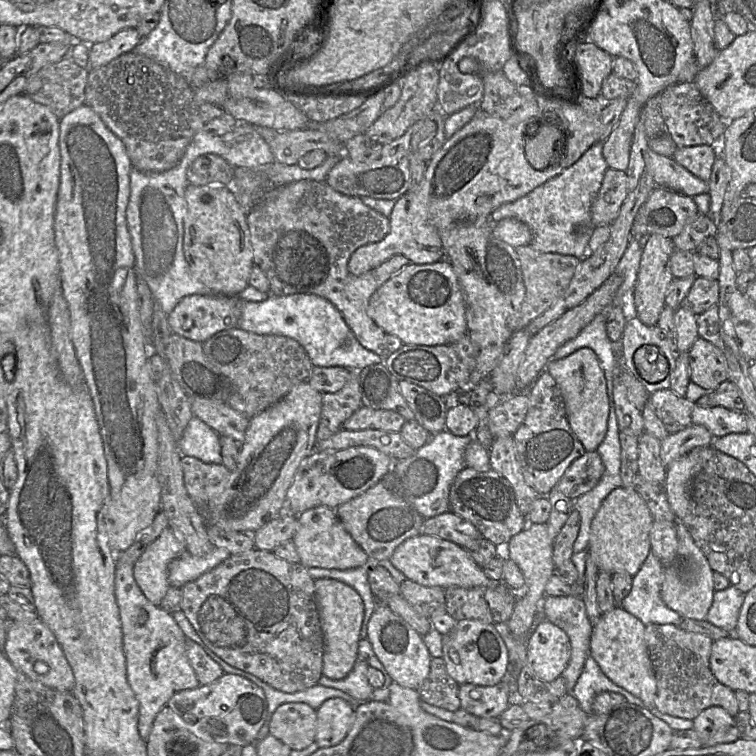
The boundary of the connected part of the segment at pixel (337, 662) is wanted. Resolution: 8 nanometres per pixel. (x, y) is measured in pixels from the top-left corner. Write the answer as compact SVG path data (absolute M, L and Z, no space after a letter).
M316 579L315 602L323 633L322 675L332 680L345 678L357 658L364 604L360 595L349 585L335 579Z

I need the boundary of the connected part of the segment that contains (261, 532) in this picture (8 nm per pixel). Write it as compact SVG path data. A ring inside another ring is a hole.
M283 513L252 533L255 547L260 550L273 551L280 544L292 541L298 528L297 517Z

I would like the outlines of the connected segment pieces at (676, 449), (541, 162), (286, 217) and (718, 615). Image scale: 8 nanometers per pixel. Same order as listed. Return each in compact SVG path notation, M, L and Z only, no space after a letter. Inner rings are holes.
M692 425L676 433L669 434L660 441L660 457L667 468L673 461L684 456L695 447L711 446L715 438L702 425Z
M546 124L540 126L535 137L526 136L525 155L536 170L544 170L551 165L551 158L557 152L557 143L566 141L566 134L560 128Z
M302 179L279 187L271 187L248 212L247 223L254 265L259 266L267 276L270 295L286 296L299 293L318 295L330 301L339 310L364 348L380 357L388 354L385 346L386 333L369 316L368 305L372 294L411 262L403 255L394 255L378 267L355 276L348 270L348 261L359 247L384 239L390 229L389 217L365 205L359 197L347 196L336 191L325 181Z
M731 585L724 590L715 591L713 603L706 620L733 634L738 623L745 594Z

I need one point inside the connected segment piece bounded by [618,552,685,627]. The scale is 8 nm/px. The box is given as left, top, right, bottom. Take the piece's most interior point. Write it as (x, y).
(644, 601)

